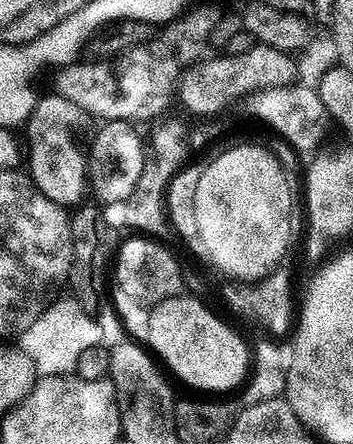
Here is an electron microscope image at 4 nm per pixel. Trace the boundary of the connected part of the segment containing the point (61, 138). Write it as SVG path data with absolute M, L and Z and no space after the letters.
M50 94L41 95L37 99L36 108L26 121L26 166L28 162L30 179L40 192L46 194L55 204L76 206L85 199L83 196L84 188L86 192L86 156L83 151L80 153L76 149L76 136L68 129L68 110L70 103L64 96Z

